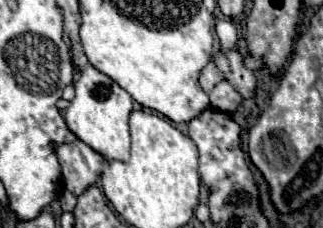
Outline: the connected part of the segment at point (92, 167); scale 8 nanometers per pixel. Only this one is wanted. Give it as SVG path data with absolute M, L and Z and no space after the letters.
M79 138L61 144L57 148L57 158L63 168L63 186L75 196L81 196L89 186L93 186L107 166L105 158Z

